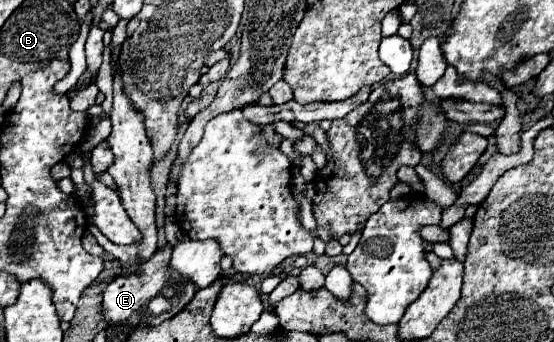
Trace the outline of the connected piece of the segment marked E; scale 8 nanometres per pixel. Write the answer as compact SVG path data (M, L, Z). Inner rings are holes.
M166 244L164 248L158 248L154 252L152 258L148 260L138 260L138 270L132 274L122 274L118 278L114 278L106 290L104 290L104 316L108 318L110 324L130 324L130 326L158 326L170 318L174 318L176 314L182 312L184 306L190 304L190 300L194 298L194 292L198 290L194 282L186 280L184 276L180 278L180 274L170 266L170 256L172 256L172 246ZM164 292L164 298L170 302L170 310L162 312L162 314L152 314L150 312L150 302L160 296Z

